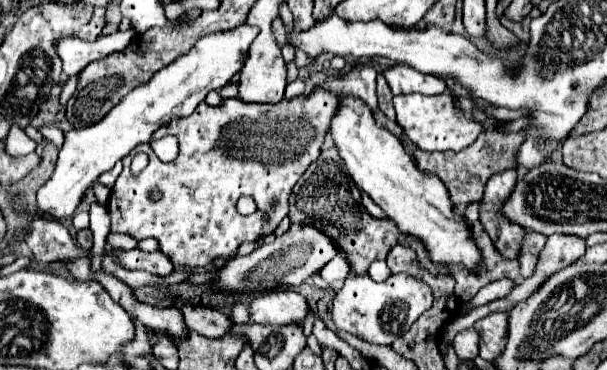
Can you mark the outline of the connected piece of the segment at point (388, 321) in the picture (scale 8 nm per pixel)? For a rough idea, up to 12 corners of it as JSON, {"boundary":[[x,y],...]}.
{"boundary":[[410,274],[348,276],[334,296],[338,330],[392,344],[430,306]]}

